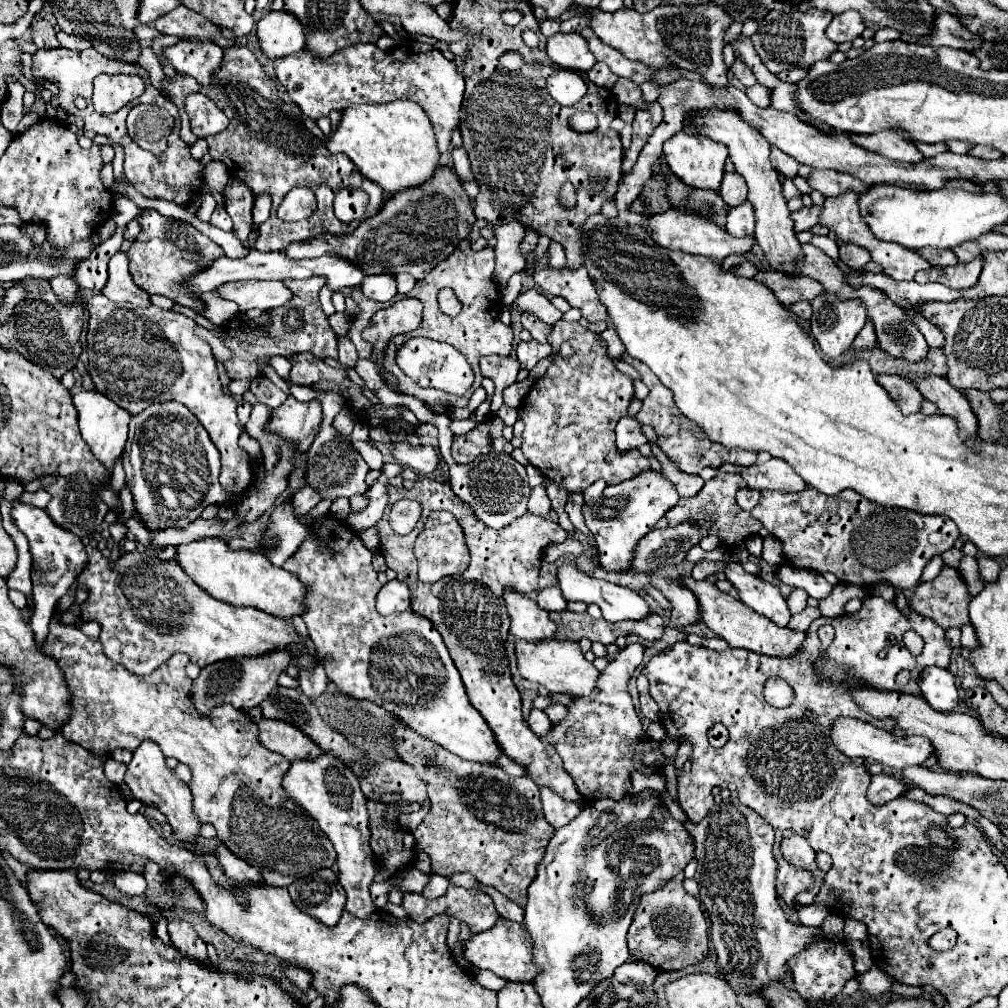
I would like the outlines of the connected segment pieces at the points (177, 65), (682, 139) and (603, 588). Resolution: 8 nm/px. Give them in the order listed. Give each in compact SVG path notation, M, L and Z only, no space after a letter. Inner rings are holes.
M178 41L164 49L166 59L178 73L194 77L200 85L210 85L214 71L222 67L224 51L214 45L198 45L198 41Z
M676 133L664 143L664 159L668 161L672 173L686 185L690 187L700 187L700 189L718 189L720 181L724 177L724 165L728 159L728 149L726 145L712 141L710 137L698 135L698 133Z
M564 561L560 567L558 567L558 573L556 573L556 585L560 587L562 595L566 601L584 601L584 603L596 603L602 613L604 613L604 619L610 621L610 623L616 623L616 621L622 621L622 619L644 619L648 615L648 603L632 589L628 587L620 587L620 585L614 585L614 583L608 583L604 579L596 579L596 577L590 577L588 573L580 571L576 567L576 563L572 561Z

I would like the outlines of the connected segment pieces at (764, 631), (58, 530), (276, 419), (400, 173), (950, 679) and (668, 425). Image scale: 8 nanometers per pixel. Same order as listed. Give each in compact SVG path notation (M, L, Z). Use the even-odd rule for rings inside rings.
M682 575L680 577L680 585L690 589L700 605L700 615L702 621L708 625L708 629L712 629L718 637L726 639L730 643L730 647L742 647L748 651L756 651L762 655L776 655L776 657L786 657L792 655L800 649L802 641L804 641L804 633L802 631L794 631L790 627L780 627L774 621L770 621L764 615L758 615L756 611L752 611L748 605L744 605L740 599L720 591L714 583L710 581L698 581L692 575Z
M14 501L10 515L12 515L14 525L30 541L30 553L32 553L32 559L34 559L34 565L32 565L34 611L32 611L30 627L34 631L36 645L42 647L46 637L48 637L48 625L54 617L54 607L56 607L58 599L72 589L74 577L82 571L82 567L86 567L86 549L84 549L82 541L72 531L66 531L60 525L56 525L46 509Z
M288 395L284 405L270 411L270 419L264 429L282 437L284 441L294 441L298 451L304 453L310 447L310 441L314 441L320 421L322 407L318 399L300 403L292 395Z
M396 99L376 105L350 105L342 111L342 121L334 135L328 137L330 153L348 155L360 173L380 185L388 195L422 185L434 177L440 167L440 151L432 123L420 105L406 99Z
M926 667L920 677L922 697L932 705L932 709L950 713L960 705L956 679L948 669Z
M624 353L624 361L630 363L638 373L640 373L640 379L646 383L646 387L650 389L648 397L644 399L644 405L642 409L638 411L636 419L642 423L642 425L650 425L656 435L660 431L660 437L658 437L658 445L662 447L662 451L674 459L678 463L678 467L686 473L698 473L700 469L704 467L722 467L724 463L734 463L734 465L742 465L742 467L748 467L748 465L754 465L756 463L756 457L758 453L752 453L752 451L744 451L744 449L726 449L724 445L720 443L712 443L700 429L698 423L686 419L682 413L678 413L676 405L674 405L674 393L664 387L658 377L638 359L630 357L628 353Z

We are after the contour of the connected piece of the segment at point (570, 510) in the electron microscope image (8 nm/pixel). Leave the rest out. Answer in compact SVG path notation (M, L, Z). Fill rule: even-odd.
M573 493L565 505L565 511L568 513L570 520L574 527L581 531L586 536L587 543L593 544L593 537L586 527L584 518L581 513L581 506L583 503L583 495L581 493Z

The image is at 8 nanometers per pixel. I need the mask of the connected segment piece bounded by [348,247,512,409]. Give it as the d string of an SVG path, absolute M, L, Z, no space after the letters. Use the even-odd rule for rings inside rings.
M484 247L482 251L468 251L468 253L462 253L462 251L454 251L448 259L444 259L442 263L438 263L428 275L422 280L416 283L416 287L407 294L397 293L389 302L378 302L368 299L360 287L354 287L352 289L352 297L356 301L356 305L360 307L360 313L352 319L352 327L348 331L348 337L350 341L354 343L356 351L358 351L358 357L360 359L372 359L372 345L366 343L362 339L362 329L368 327L370 323L370 317L374 315L382 307L389 307L396 301L399 301L405 297L416 299L422 299L424 303L424 321L420 323L418 329L414 329L414 333L406 333L406 335L398 335L398 337L392 337L386 351L384 351L384 361L390 361L394 359L396 355L396 349L410 337L428 337L428 339L434 339L434 341L440 341L440 343L448 343L448 345L454 345L466 359L468 363L472 365L472 371L476 375L476 381L474 385L470 387L468 393L464 393L462 397L458 395L450 395L450 393L442 393L442 391L424 391L424 395L418 395L420 401L424 401L428 407L432 405L442 405L446 409L454 409L454 407L466 407L468 405L468 399L470 399L470 393L474 389L480 387L482 383L482 373L480 373L480 359L484 355L510 355L512 351L512 327L510 325L504 325L500 321L500 307L502 307L502 301L500 301L500 291L492 279L492 273L494 273L494 249L492 247ZM444 287L450 287L454 291L454 295L462 301L462 311L458 317L448 317L440 311L438 307L438 291L444 289Z

